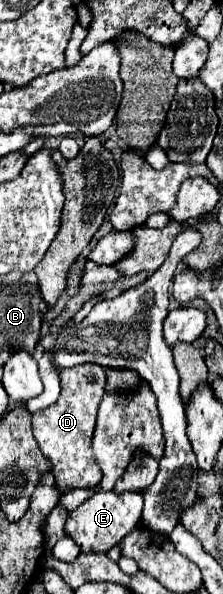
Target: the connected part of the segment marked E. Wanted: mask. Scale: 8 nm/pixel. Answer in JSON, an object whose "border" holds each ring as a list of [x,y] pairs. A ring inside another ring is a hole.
{"border":[[[97,490],[93,498],[85,500],[77,510],[69,512],[69,518],[65,522],[65,535],[75,541],[81,552],[89,552],[89,550],[107,552],[137,526],[137,520],[141,520],[141,510],[143,510],[141,494],[135,492],[115,494],[115,492]]]}

